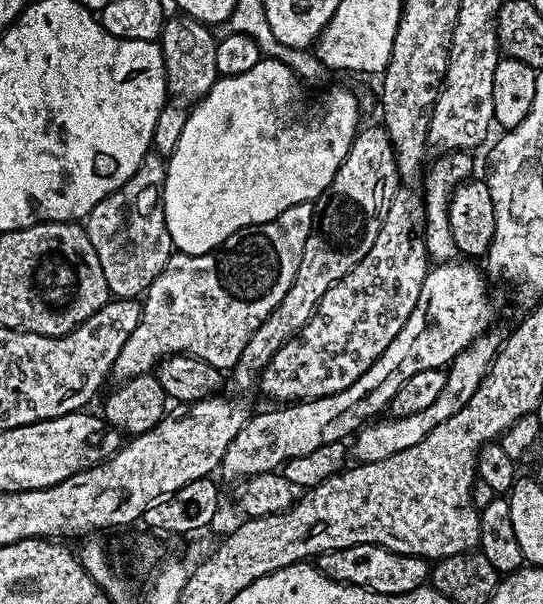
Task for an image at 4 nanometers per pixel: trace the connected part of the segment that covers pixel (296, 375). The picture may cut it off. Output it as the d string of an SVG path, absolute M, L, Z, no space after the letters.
M399 190L390 203L390 208L386 214L386 220L382 223L380 233L376 237L376 241L372 241L372 249L368 249L368 257L364 257L364 261L360 261L360 265L356 265L348 274L340 277L340 281L336 281L330 286L328 293L324 293L324 297L314 310L314 316L304 325L304 329L300 329L283 347L276 349L272 361L268 361L268 365L260 372L262 391L264 394L278 399L274 401L309 401L312 399L322 399L325 395L340 393L344 389L348 389L348 385L352 385L352 381L356 381L356 377L363 375L374 364L376 357L380 357L380 353L384 353L384 349L388 349L388 345L392 345L392 337L396 337L396 333L400 333L400 329L404 329L404 321L408 321L408 313L412 313L412 309L416 309L416 301L420 297L420 285L424 285L424 277L428 270L426 240L422 236L424 231L424 203L419 196L417 199L416 196L409 195L405 190Z

